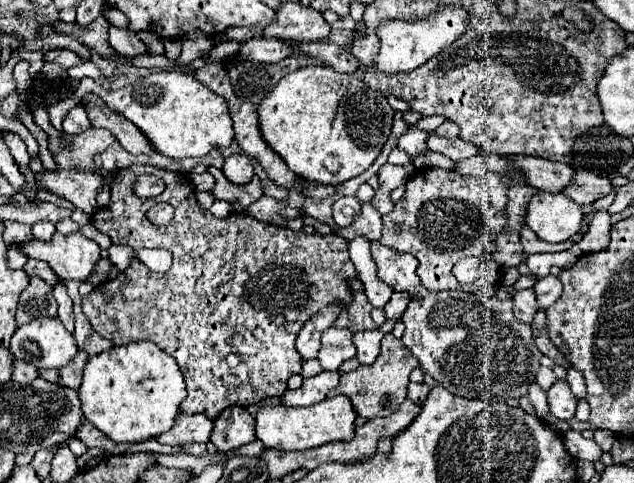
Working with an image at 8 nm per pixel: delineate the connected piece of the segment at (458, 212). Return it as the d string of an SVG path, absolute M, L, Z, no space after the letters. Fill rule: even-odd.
M426 168L426 170L418 170L418 174L414 174L406 182L406 194L396 202L396 206L392 208L390 214L382 216L382 238L380 238L380 242L398 250L398 252L414 254L420 262L418 276L420 276L422 284L430 290L476 290L480 286L494 286L494 282L500 280L500 270L494 264L494 260L490 258L490 254L494 252L492 242L494 242L496 234L500 234L500 230L504 228L504 222L506 222L506 216L502 210L496 210L490 204L482 204L482 200L478 196L478 184L474 178L460 176L456 170ZM468 256L480 258L480 262L484 264L484 272L474 284L464 286L458 280L454 280L452 268L458 260L468 258Z

